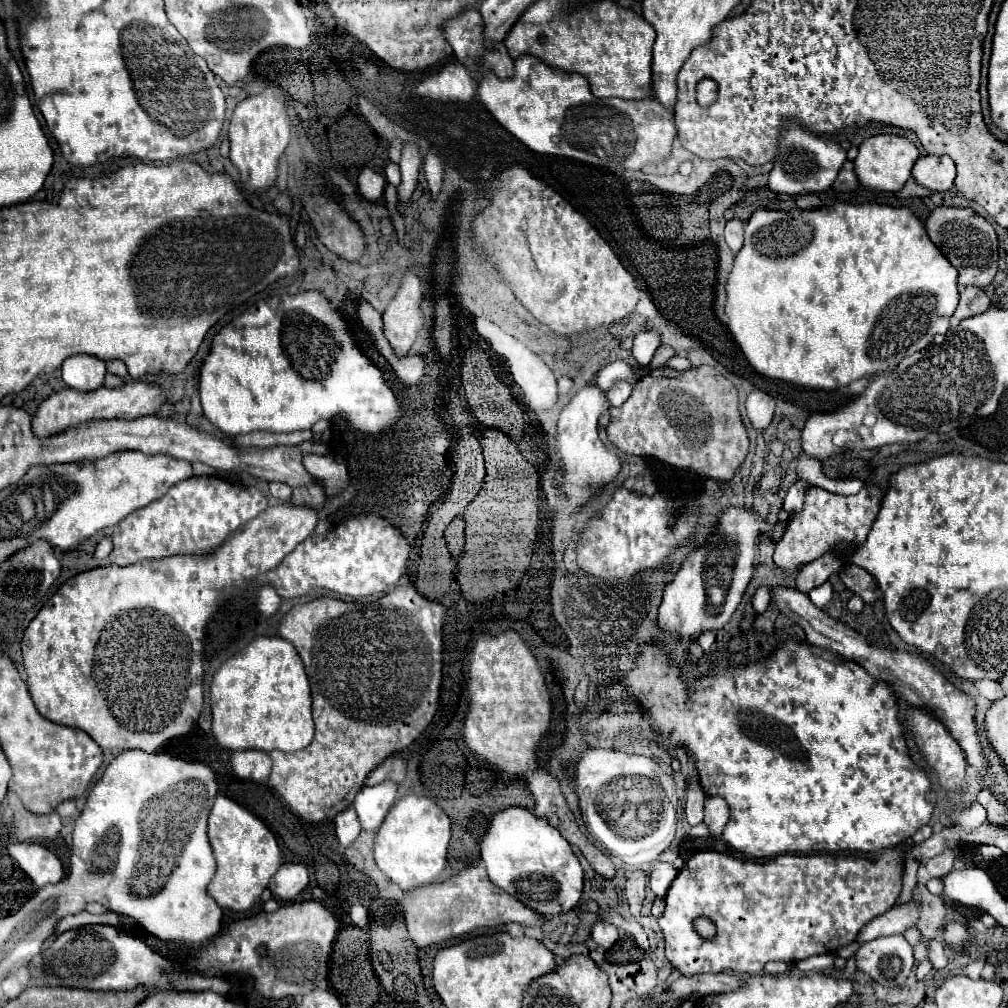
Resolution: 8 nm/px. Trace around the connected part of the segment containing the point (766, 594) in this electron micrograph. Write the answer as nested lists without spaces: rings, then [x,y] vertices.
[[[758,587],[754,597],[752,597],[752,607],[756,613],[764,613],[766,607],[770,605],[772,601],[772,589],[770,587]]]

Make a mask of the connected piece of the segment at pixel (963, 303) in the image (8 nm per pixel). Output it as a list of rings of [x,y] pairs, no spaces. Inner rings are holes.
[[[964,287],[960,289],[960,303],[954,313],[954,321],[962,321],[966,317],[974,317],[984,313],[990,307],[988,295],[978,287]]]

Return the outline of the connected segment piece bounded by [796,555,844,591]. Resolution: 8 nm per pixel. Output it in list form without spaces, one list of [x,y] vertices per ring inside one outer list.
[[[824,555],[824,557],[820,557],[820,559],[816,559],[816,561],[812,561],[800,569],[800,575],[796,579],[798,589],[800,591],[812,591],[814,587],[828,581],[828,577],[832,573],[838,573],[842,567],[844,567],[844,563],[838,557]]]

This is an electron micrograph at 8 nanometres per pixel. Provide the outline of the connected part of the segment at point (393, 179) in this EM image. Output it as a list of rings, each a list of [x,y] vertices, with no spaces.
[[[389,162],[385,167],[385,177],[388,183],[397,187],[401,181],[399,165],[394,162]]]

